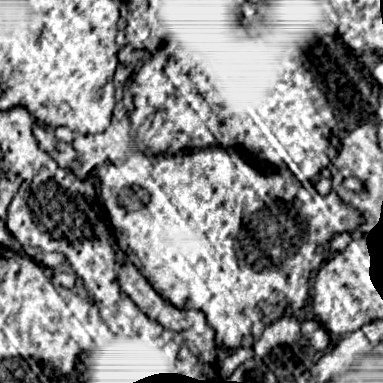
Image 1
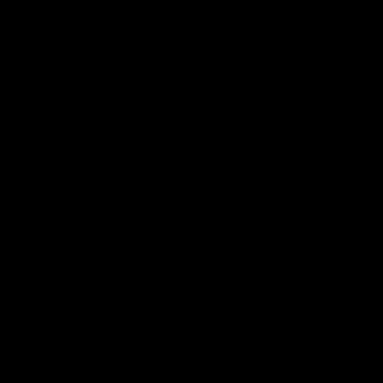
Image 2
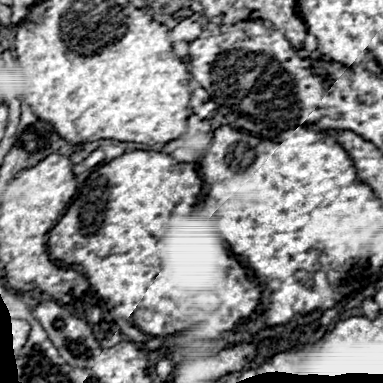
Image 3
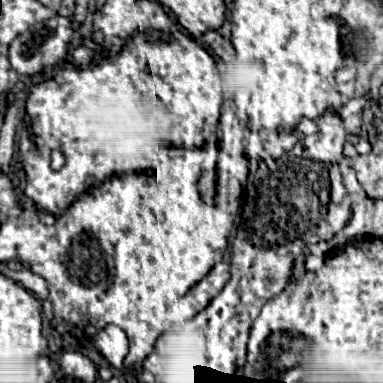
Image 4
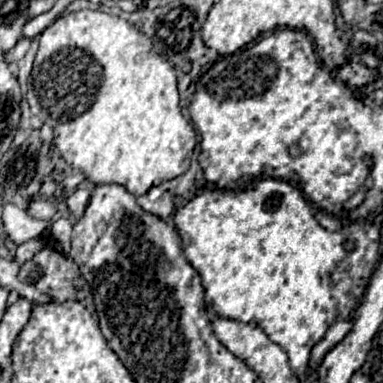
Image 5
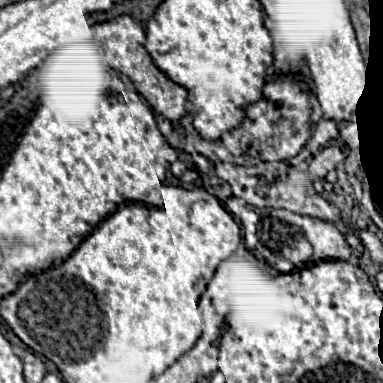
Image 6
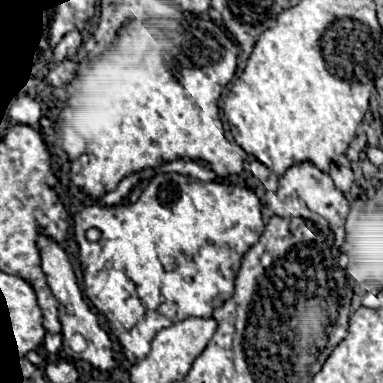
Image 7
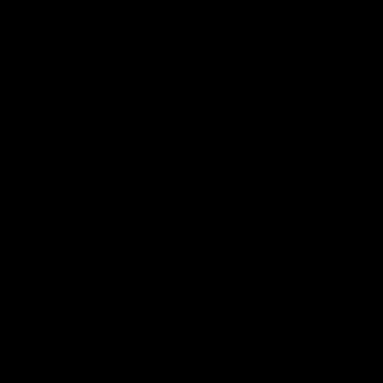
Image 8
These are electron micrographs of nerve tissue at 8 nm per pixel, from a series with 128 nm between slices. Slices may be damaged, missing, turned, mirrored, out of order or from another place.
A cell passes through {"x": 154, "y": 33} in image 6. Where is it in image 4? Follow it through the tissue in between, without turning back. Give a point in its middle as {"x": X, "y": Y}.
{"x": 293, "y": 29}

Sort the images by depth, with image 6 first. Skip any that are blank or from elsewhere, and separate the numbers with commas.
6, 1, 4, 3, 5, 7

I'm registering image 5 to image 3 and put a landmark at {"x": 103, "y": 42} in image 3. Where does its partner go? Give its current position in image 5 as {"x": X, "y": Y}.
{"x": 85, "y": 93}

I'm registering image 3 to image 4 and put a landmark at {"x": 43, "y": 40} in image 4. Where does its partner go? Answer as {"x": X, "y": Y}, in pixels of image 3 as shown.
{"x": 68, "y": 341}

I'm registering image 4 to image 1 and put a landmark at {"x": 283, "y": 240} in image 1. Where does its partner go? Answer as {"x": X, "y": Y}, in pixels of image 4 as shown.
{"x": 76, "y": 269}

